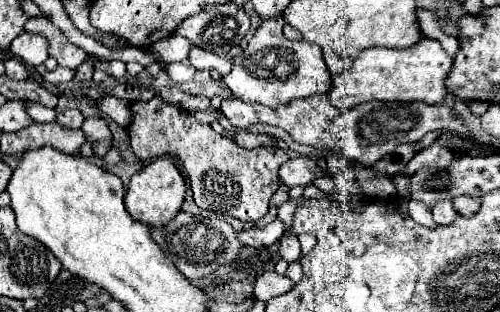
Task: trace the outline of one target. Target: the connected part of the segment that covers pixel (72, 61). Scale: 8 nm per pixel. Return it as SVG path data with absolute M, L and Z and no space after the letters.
M30 18L24 26L26 32L32 34L42 34L48 40L48 54L52 58L56 58L58 66L66 66L76 70L84 60L86 60L86 52L74 44L68 42L68 38L60 32L60 28L56 28L48 18Z

